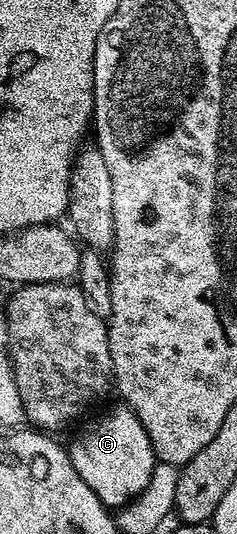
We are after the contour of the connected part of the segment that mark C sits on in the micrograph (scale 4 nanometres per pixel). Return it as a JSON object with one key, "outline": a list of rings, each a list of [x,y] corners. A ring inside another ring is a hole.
{"outline":[[[117,404],[113,410],[98,415],[89,426],[82,427],[73,436],[72,443],[67,443],[66,449],[78,476],[86,480],[86,484],[90,486],[90,492],[94,492],[94,496],[98,496],[98,500],[102,500],[102,504],[109,508],[121,508],[135,500],[146,488],[151,472],[158,463],[150,440],[146,436],[146,428],[142,428],[138,416],[134,416],[134,412],[123,404]]]}

